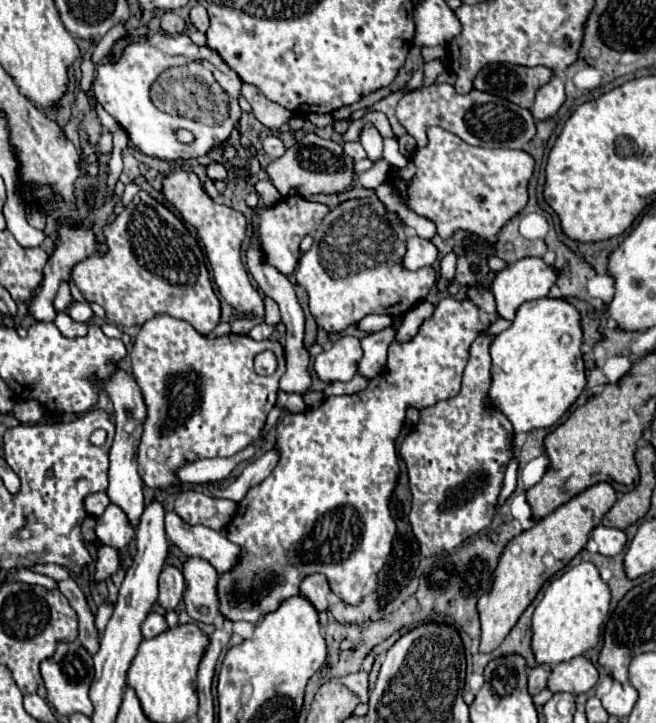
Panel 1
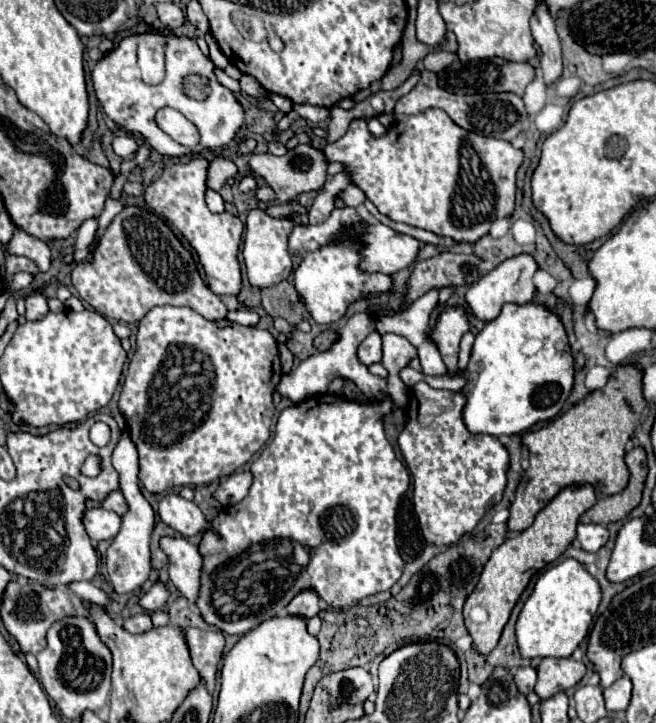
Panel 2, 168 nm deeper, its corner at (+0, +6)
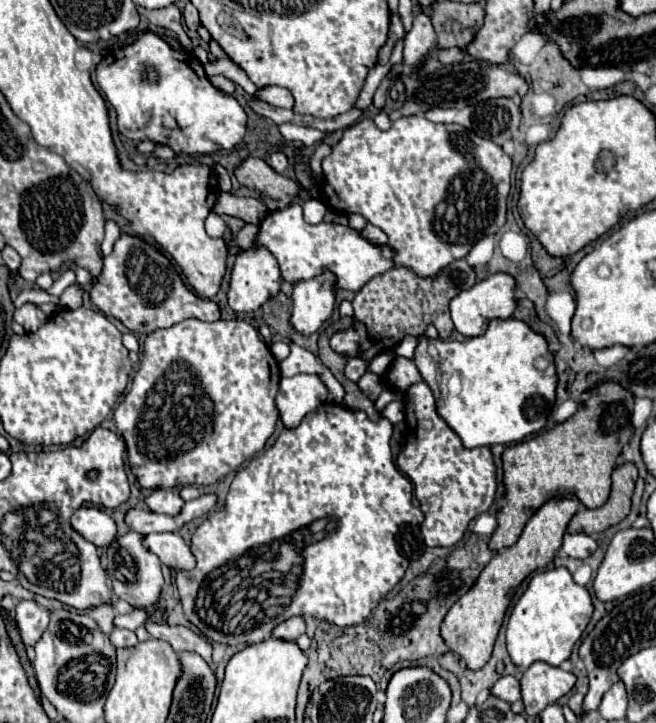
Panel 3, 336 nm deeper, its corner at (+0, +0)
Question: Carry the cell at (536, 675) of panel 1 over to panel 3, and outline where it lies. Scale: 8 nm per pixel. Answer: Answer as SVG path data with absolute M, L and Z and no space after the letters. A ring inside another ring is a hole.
M501 676L495 686L491 688L491 694L501 698L501 700L507 700L507 702L517 702L521 700L521 684L519 684L519 678L515 676Z

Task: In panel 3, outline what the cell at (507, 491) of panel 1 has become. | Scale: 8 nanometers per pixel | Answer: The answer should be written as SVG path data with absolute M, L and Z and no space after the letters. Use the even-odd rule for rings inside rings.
M495 318L489 324L485 334L481 334L477 338L469 338L465 342L439 340L439 338L431 340L427 336L419 336L413 360L415 360L423 380L429 384L429 388L433 390L433 394L437 398L439 414L445 418L445 422L451 426L451 430L457 432L457 436L463 440L465 448L477 448L477 446L521 442L523 438L543 430L549 424L551 410L555 408L555 390L557 390L559 378L555 372L555 364L549 364L549 368L545 372L539 372L533 366L537 356L553 358L545 336L537 334L523 320Z

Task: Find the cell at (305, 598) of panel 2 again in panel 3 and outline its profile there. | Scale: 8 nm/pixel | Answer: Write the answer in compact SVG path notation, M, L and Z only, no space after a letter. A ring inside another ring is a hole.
M293 616L285 622L281 622L275 630L273 630L273 636L275 638L281 638L281 640L297 640L303 632L305 632L305 618L303 616Z

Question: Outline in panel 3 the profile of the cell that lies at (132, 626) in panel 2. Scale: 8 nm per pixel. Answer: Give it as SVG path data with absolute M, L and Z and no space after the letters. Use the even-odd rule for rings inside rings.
M115 628L111 632L111 642L113 642L113 646L121 648L121 646L135 646L139 640L137 640L135 632L125 630L125 628Z

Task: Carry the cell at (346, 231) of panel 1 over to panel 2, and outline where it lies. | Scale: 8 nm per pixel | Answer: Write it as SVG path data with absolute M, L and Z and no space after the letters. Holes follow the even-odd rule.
M329 244L329 248L321 248L321 252L303 256L303 262L293 272L293 284L299 296L305 302L305 310L317 324L333 324L337 322L347 306L361 298L363 294L377 294L391 288L391 278L385 274L369 274L357 272L357 252L349 248L349 244Z

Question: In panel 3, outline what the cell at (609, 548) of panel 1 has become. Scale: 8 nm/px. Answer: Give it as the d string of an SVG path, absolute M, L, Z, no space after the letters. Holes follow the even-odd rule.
M583 532L581 534L565 534L561 550L565 550L565 554L571 558L585 560L597 550L597 542L589 534L583 534Z

